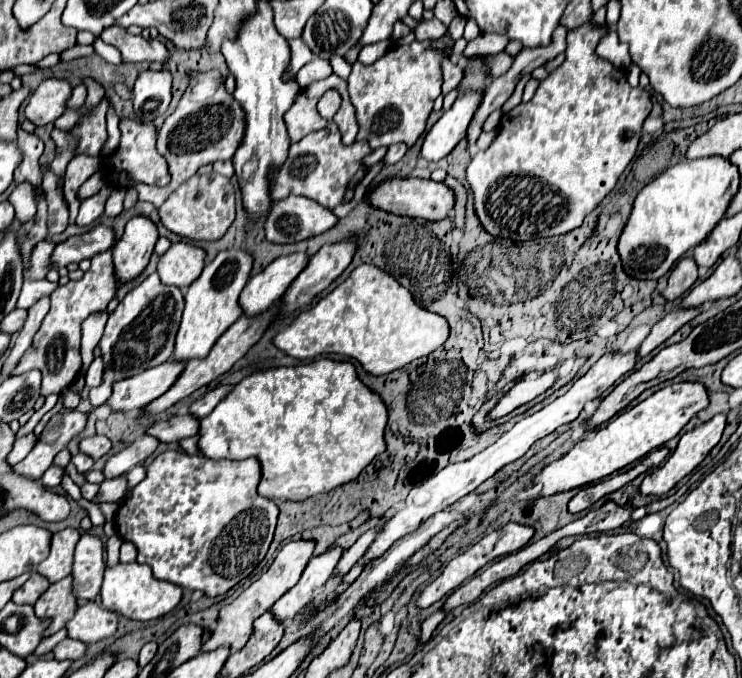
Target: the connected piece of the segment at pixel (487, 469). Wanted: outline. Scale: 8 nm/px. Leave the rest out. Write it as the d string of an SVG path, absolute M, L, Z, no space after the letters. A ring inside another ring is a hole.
M631 350L631 352L627 352L627 354L623 354L623 352L609 352L609 354L605 354L603 358L599 358L599 360L589 368L589 372L587 372L585 376L581 376L581 378L575 380L575 384L569 388L569 392L565 392L563 396L559 396L559 398L553 400L551 404L543 406L543 408L537 410L535 414L531 414L531 416L519 420L519 422L517 422L511 430L507 430L497 442L493 442L493 446L487 446L483 452L479 452L477 456L473 456L473 458L469 458L469 460L465 460L465 462L451 464L451 466L443 468L439 474L435 474L435 476L431 476L429 480L425 480L425 482L421 482L419 486L415 486L415 488L409 492L407 500L405 500L405 508L399 510L391 520L387 520L387 522L379 528L379 532L375 534L373 544L371 544L369 550L367 550L367 556L363 556L363 558L361 558L361 560L359 560L359 562L341 578L339 586L337 586L331 594L327 594L327 598L325 598L323 604L313 606L313 608L311 608L311 604L309 604L309 606L305 608L305 612L303 612L303 624L309 622L323 606L331 606L331 604L337 600L337 596L343 594L343 592L357 580L357 576L363 572L363 568L365 568L371 560L383 556L385 550L387 550L395 540L399 540L401 536L405 536L405 534L417 530L421 522L425 522L425 520L431 518L433 514L441 512L443 508L455 504L459 498L467 496L469 492L473 492L481 482L485 482L487 478L491 478L499 468L503 468L505 464L509 464L509 462L521 458L521 456L531 448L531 444L535 444L537 440L545 438L547 434L551 434L551 432L557 430L559 426L573 422L573 420L579 416L579 412L583 410L585 402L591 402L591 400L599 398L599 396L601 396L607 388L611 388L621 376L625 376L629 370L633 370L635 364L637 364L637 350Z

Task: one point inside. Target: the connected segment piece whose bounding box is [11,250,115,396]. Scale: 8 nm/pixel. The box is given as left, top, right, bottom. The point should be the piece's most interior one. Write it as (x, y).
(54, 351)

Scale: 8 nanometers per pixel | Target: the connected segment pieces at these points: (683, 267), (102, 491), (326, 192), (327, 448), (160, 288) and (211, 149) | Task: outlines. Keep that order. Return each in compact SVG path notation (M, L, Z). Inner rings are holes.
M681 258L669 274L669 286L665 290L667 300L677 300L683 296L697 280L697 264L691 258Z
M119 476L119 478L113 478L113 480L105 480L105 482L101 482L99 492L91 502L93 504L103 504L103 502L119 504L119 498L125 496L125 492L127 492L125 476Z
M331 122L327 128L323 128L319 132L311 132L303 140L291 144L289 156L283 162L283 166L279 166L279 168L271 166L269 176L267 176L273 184L271 200L283 200L283 198L295 194L295 196L311 198L325 208L335 208L337 204L341 204L345 186L349 184L351 176L363 168L361 158L367 156L369 152L371 152L371 148L367 146L367 142L353 142L349 146L343 146L341 134L339 134L337 126Z
M319 358L291 368L259 370L243 378L209 416L199 420L197 448L205 458L211 460L257 458L261 464L261 482L257 492L261 496L305 500L313 494L329 492L345 482L355 480L359 472L385 450L385 424L385 404L357 378L353 364Z
M151 274L137 288L133 288L117 310L109 316L107 328L99 342L101 358L105 362L105 380L101 386L91 390L91 404L101 406L111 396L111 384L135 374L145 372L147 368L159 366L169 360L175 348L175 334L181 322L183 312L183 294L175 286L165 286L157 274Z
M217 70L197 74L181 96L177 110L161 126L157 138L157 150L169 164L171 182L163 188L145 186L147 190L137 190L139 200L151 202L155 208L159 208L167 200L167 196L175 192L181 182L191 178L203 164L231 160L243 140L243 130L243 108L239 106L239 102L235 102L233 94L227 92L223 76Z

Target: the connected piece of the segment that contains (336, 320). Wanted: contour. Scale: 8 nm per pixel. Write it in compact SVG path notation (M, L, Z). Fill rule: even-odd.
M361 264L315 306L299 312L295 320L273 338L273 344L297 360L313 360L321 354L343 354L355 358L367 374L383 376L411 360L431 354L443 346L447 336L449 324L443 316L417 306L411 292L399 286L391 274Z

